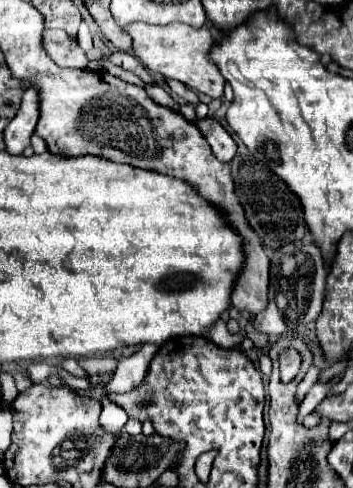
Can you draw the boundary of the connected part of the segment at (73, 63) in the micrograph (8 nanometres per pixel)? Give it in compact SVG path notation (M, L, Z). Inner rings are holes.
M44 30L44 46L50 54L50 58L62 66L62 68L86 68L88 66L88 56L86 52L78 46L78 42L74 42L66 32L58 32L58 30Z

